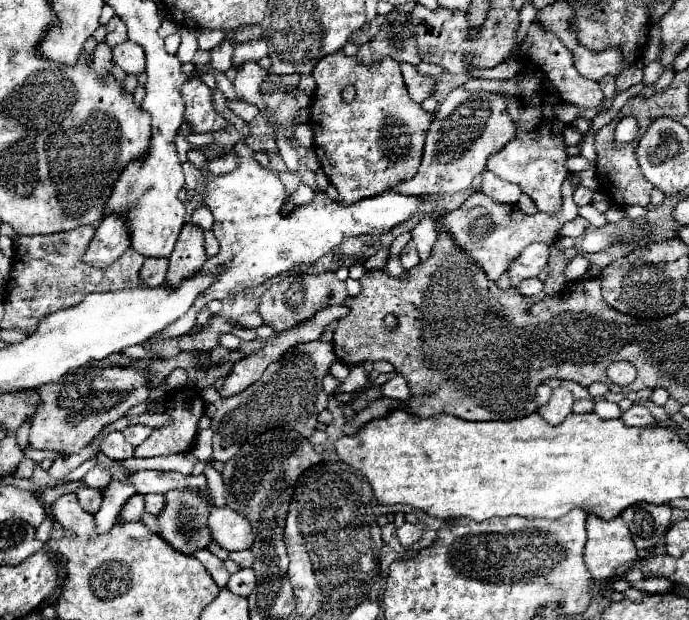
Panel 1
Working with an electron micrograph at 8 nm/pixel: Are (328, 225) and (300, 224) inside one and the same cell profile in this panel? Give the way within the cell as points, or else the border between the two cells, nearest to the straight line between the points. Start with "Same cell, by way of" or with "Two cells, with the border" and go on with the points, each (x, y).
Same cell, by way of (314, 225)

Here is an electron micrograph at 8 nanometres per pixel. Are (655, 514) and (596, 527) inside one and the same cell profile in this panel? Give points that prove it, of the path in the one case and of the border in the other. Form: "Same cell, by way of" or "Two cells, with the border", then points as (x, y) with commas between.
Two cells, with the border (621, 516), (626, 521), (626, 526), (629, 526), (629, 531), (631, 537), (633, 538), (633, 541), (635, 542), (635, 547), (640, 552)

